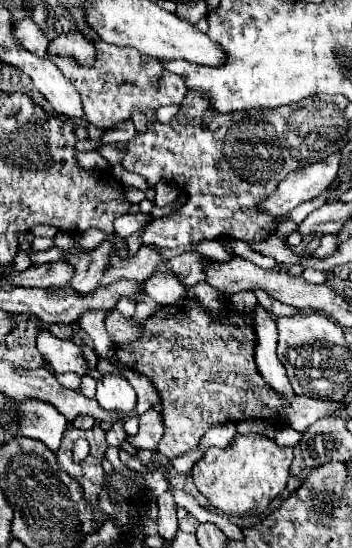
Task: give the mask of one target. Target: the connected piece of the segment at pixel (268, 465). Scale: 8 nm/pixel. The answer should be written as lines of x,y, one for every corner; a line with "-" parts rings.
235,435
225,449
209,447
207,453
195,463
191,477
199,493
207,497
213,509
227,515
249,515
255,511
261,515
287,487
291,461
293,449
277,447
273,439
263,435

